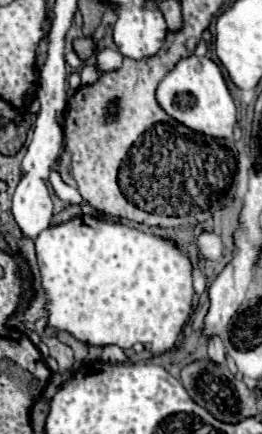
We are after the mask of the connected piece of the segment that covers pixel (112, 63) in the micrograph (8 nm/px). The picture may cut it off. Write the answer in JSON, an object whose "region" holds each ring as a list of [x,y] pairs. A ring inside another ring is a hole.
{"region":[[[106,47],[106,49],[102,49],[102,51],[96,53],[96,67],[100,71],[114,71],[120,65],[122,65],[122,55],[116,49]]]}

